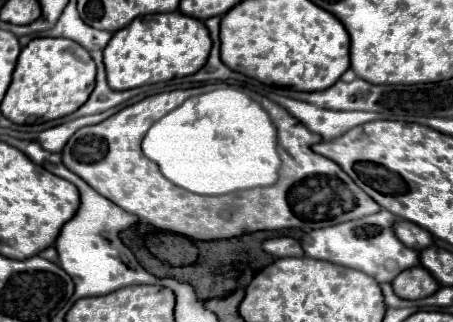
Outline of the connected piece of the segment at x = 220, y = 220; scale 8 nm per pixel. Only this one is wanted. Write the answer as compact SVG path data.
M194 88L154 94L140 100L138 104L122 108L96 126L80 128L62 150L64 166L126 212L144 218L160 230L184 234L194 240L234 238L252 232L252 228L256 228L256 232L282 228L316 230L364 218L382 210L372 198L368 198L364 190L354 184L348 174L344 174L344 170L336 162L312 152L310 146L322 140L318 134L310 132L304 124L300 124L284 108L280 108L266 96L258 96L258 102L270 114L276 126L278 144L292 156L292 160L282 160L278 182L268 188L228 194L224 198L200 196L188 190L180 190L176 184L164 178L156 162L148 160L142 154L140 142L144 138L144 130L148 130L148 126L152 126L156 118L162 118L164 114L168 114L168 110L174 110L176 106L180 106L180 102L196 94L200 94L200 90Z

